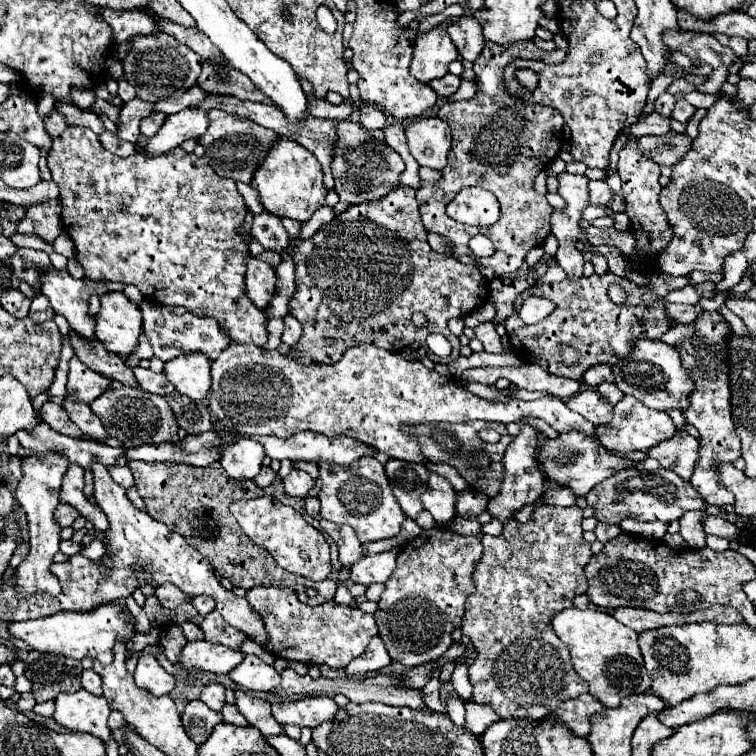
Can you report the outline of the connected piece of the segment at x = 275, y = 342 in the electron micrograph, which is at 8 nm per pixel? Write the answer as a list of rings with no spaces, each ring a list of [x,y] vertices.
[[[272,318],[268,320],[268,340],[266,340],[266,346],[262,346],[262,350],[272,350],[272,348],[278,348],[280,346],[280,334],[284,330],[284,324],[282,324],[282,318]]]

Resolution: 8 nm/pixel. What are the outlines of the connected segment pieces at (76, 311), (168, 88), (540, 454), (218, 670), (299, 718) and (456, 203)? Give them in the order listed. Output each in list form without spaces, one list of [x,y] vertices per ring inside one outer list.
[[[54,266],[40,268],[42,288],[40,292],[48,296],[56,314],[62,314],[70,328],[84,338],[94,336],[94,318],[88,316],[88,300],[92,294],[106,294],[110,288],[122,288],[114,282],[94,282],[88,278],[74,280],[68,270],[56,270]]]
[[[154,34],[154,38],[134,38],[130,52],[122,60],[124,80],[136,88],[136,96],[146,102],[158,102],[164,98],[180,98],[196,84],[202,70],[202,58],[188,46],[180,44],[170,34]]]
[[[578,430],[562,432],[556,438],[548,438],[536,450],[536,462],[538,462],[540,474],[544,476],[546,482],[556,482],[558,486],[570,488],[576,496],[586,496],[586,492],[592,490],[604,478],[616,474],[618,470],[626,470],[626,468],[632,468],[638,464],[638,460],[630,460],[626,456],[606,450],[596,438],[586,438],[586,434],[582,434]]]
[[[208,640],[188,642],[182,648],[178,664],[192,674],[192,672],[212,672],[212,674],[228,674],[238,662],[242,662],[242,652],[234,652],[228,646],[212,644]]]
[[[330,696],[302,698],[296,702],[276,702],[272,704],[272,714],[280,724],[296,724],[316,728],[322,722],[334,720],[338,704]]]
[[[464,188],[452,200],[452,218],[476,226],[492,226],[500,218],[500,206],[488,190]]]

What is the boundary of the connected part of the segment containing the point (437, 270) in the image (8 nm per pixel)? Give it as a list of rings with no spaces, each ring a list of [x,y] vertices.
[[[402,186],[376,202],[348,206],[334,222],[328,222],[312,238],[296,244],[296,292],[288,302],[288,314],[302,324],[302,338],[292,346],[290,358],[302,364],[334,364],[348,348],[360,344],[374,344],[398,352],[418,340],[422,348],[426,348],[426,338],[420,338],[422,330],[412,324],[414,312],[426,316],[428,322],[424,330],[428,334],[438,332],[450,338],[448,320],[470,314],[488,298],[490,286],[478,268],[460,264],[456,258],[444,258],[430,248],[415,194],[414,188]]]

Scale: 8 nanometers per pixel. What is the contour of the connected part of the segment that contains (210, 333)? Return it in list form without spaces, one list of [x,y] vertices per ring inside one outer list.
[[[144,300],[140,304],[140,312],[144,316],[144,334],[148,338],[148,342],[152,344],[154,356],[160,358],[162,362],[168,362],[184,352],[200,352],[210,360],[216,360],[218,354],[230,344],[228,334],[218,326],[218,322],[214,318],[208,316],[194,316],[192,312],[184,310],[184,308],[170,308],[170,306],[158,306],[156,302]]]

